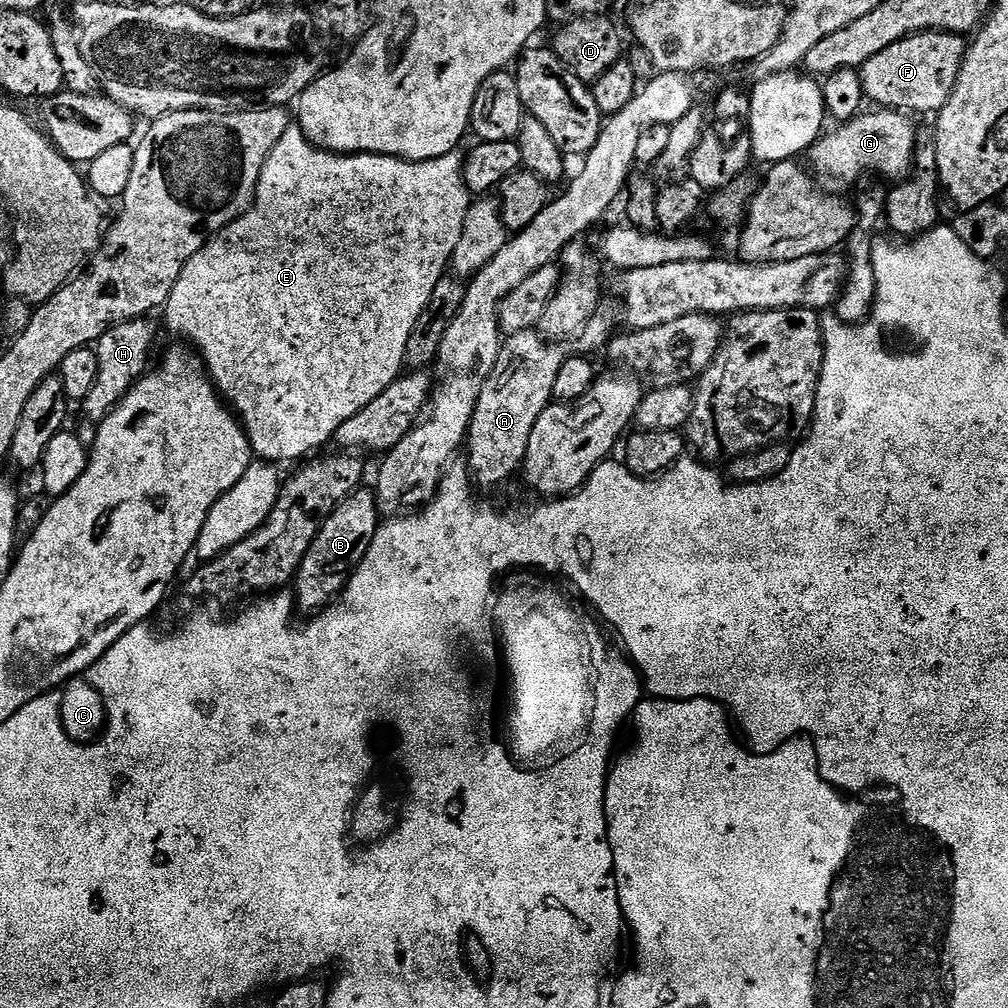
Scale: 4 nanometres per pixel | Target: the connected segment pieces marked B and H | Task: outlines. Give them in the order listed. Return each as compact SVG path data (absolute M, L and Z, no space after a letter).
M361 486L326 518L322 530L310 542L310 550L302 558L300 568L294 577L294 604L307 614L323 612L348 584L348 577L356 571L356 567L366 558L366 550L370 550L370 542L374 542L374 534L382 523L382 513L376 501L375 491Z
M151 319L126 320L106 330L102 338L97 340L94 351L98 358L98 382L94 382L94 390L82 401L84 416L93 422L108 417L116 409L116 404L136 385L136 381L149 371L148 351L156 340L156 328Z

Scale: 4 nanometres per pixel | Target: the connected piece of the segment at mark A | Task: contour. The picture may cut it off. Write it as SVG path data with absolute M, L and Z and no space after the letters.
M605 305L599 307L573 340L551 343L534 334L529 337L530 348L511 348L508 345L511 343L501 343L498 362L494 362L494 370L490 370L482 386L482 394L478 394L476 409L468 427L466 467L471 483L477 489L496 488L506 483L515 472L517 475L521 471L535 423L553 403L554 382L563 362L571 356L590 356L592 352L601 353L607 349L617 331L616 318L618 320L619 316L617 309L615 311Z

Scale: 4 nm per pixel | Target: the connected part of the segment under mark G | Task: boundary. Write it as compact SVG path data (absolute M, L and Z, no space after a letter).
M899 110L872 111L876 112L865 111L836 126L832 133L822 135L810 149L811 167L816 167L822 175L832 180L841 180L844 184L862 179L864 172L881 176L884 180L896 180L892 182L903 181L913 171L918 156L918 128L912 125L911 115Z

